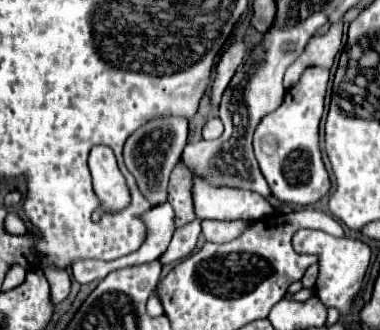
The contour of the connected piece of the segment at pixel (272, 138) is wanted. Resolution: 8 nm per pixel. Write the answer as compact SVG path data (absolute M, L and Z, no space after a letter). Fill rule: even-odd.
M309 66L301 74L299 82L287 90L283 104L275 112L267 114L255 130L253 148L259 168L269 182L271 194L281 202L307 206L323 198L331 188L319 150L319 122L323 116L327 80L329 70Z

